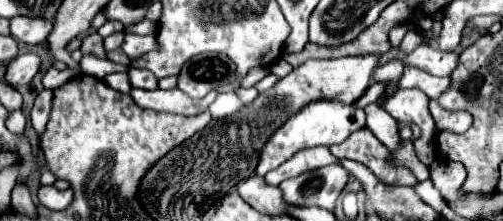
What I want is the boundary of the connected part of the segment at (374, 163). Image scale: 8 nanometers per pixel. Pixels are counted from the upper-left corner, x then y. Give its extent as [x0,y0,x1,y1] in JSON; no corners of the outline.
[329,128,419,186]

